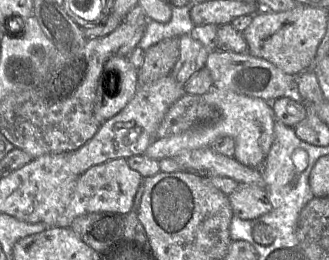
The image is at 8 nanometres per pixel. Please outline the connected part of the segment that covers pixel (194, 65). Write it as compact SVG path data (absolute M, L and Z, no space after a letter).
M190 34L179 37L179 40L179 58L170 75L184 85L192 75L205 67L210 50Z

